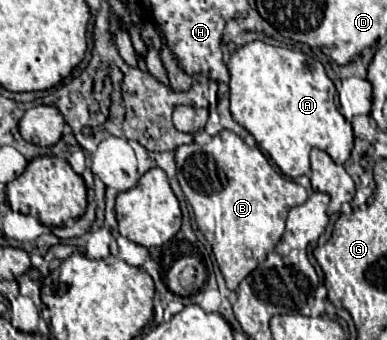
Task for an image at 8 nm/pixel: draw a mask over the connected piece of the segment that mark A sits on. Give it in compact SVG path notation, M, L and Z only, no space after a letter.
M255 40L230 56L228 70L232 118L254 136L256 144L270 154L286 176L298 178L310 172L308 154L312 148L328 152L336 164L350 158L354 146L352 126L336 108L336 88L316 58Z

